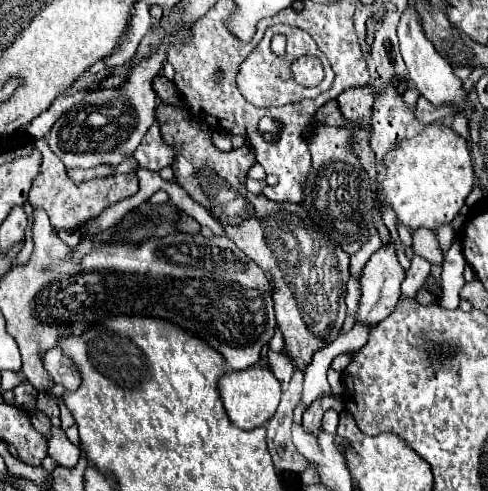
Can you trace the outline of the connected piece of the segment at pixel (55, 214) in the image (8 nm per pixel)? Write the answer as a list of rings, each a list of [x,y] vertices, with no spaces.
[[[45,139],[35,141],[35,147],[43,153],[41,167],[49,167],[49,173],[57,173],[63,177],[63,179],[53,177],[49,181],[49,219],[55,229],[77,229],[81,223],[97,217],[111,203],[117,203],[125,197],[131,197],[139,189],[139,179],[133,173],[123,173],[123,175],[115,175],[115,177],[99,177],[99,179],[91,179],[91,181],[81,181],[79,185],[75,185],[67,177],[67,167],[63,165],[63,161],[55,153],[51,153]]]

